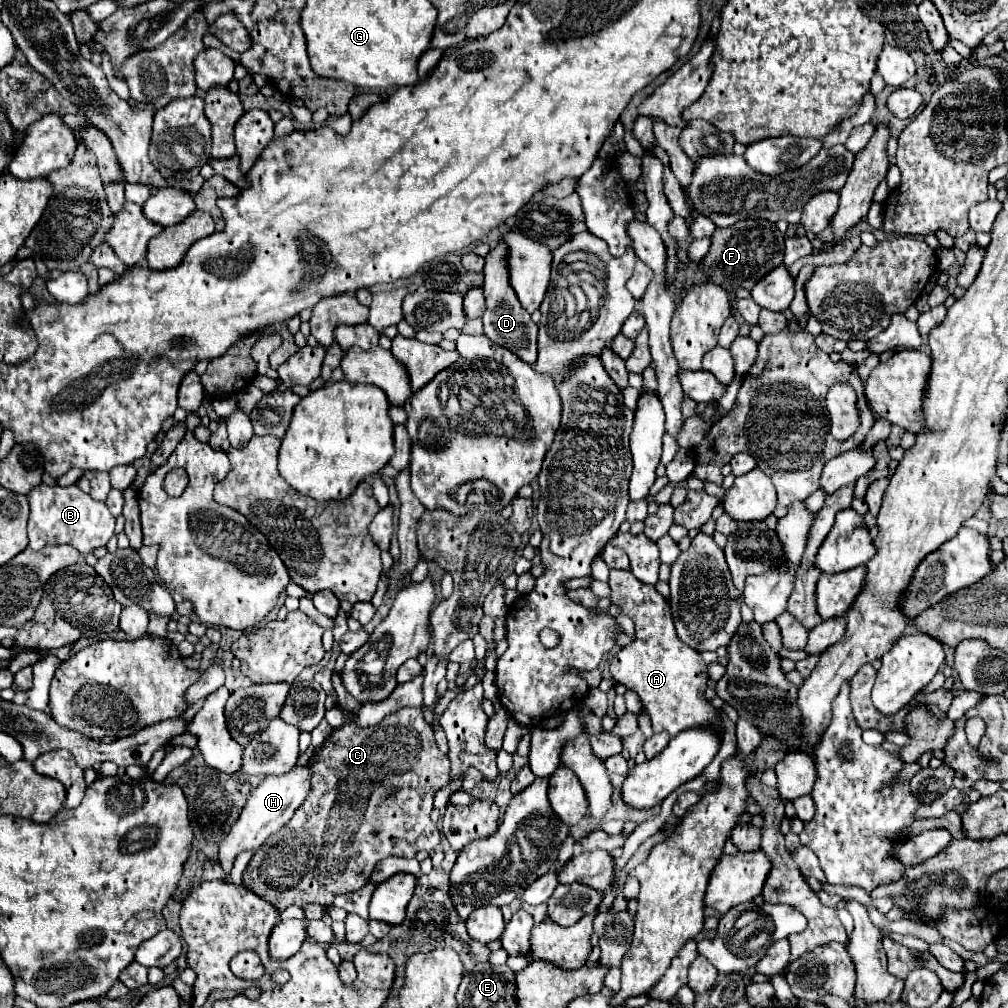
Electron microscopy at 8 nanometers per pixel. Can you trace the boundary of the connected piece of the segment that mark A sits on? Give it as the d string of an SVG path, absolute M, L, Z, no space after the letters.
M612 569L608 585L612 589L612 605L620 607L620 613L630 617L636 625L634 641L622 647L610 659L610 675L616 683L622 683L638 693L652 719L654 733L668 731L674 737L688 727L702 725L712 725L718 733L722 733L722 721L716 709L704 697L704 689L708 683L706 663L702 661L702 655L698 651L690 649L678 639L668 601L652 585L642 585L642 581L638 581L630 571Z

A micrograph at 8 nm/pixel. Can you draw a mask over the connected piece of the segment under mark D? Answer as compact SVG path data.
M500 241L490 253L486 255L484 265L484 297L486 297L486 313L484 313L484 335L500 347L510 349L526 363L536 361L536 335L538 325L530 319L530 313L522 309L512 285L510 285L510 271L508 271L508 245Z

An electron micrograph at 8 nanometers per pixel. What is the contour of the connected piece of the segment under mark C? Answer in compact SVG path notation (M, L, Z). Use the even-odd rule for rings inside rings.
M400 709L382 719L374 729L358 729L352 723L334 729L322 743L312 765L310 797L306 797L294 817L254 853L244 871L242 885L270 901L278 911L284 911L292 903L320 903L328 907L336 895L362 889L378 861L386 857L416 857L418 851L434 851L440 845L440 831L436 823L432 831L430 811L434 793L446 785L448 771L450 761L438 749L432 727L424 723L422 709Z

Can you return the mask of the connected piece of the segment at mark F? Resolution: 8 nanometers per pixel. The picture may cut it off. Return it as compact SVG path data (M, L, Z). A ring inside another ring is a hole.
M744 219L726 229L716 229L712 245L702 259L702 273L708 283L720 285L734 295L738 289L752 289L772 269L780 267L784 259L784 235L774 223L764 219Z

